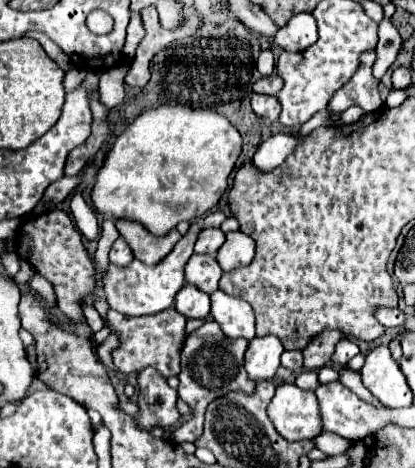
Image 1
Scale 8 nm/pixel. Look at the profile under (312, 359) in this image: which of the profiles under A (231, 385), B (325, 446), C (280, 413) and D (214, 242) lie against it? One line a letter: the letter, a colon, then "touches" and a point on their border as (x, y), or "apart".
A: apart
B: apart
C: apart
D: apart

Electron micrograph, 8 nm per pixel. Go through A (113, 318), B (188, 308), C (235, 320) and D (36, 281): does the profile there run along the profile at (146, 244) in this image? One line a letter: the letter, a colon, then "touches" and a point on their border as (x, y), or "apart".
A: apart
B: apart
C: apart
D: apart

